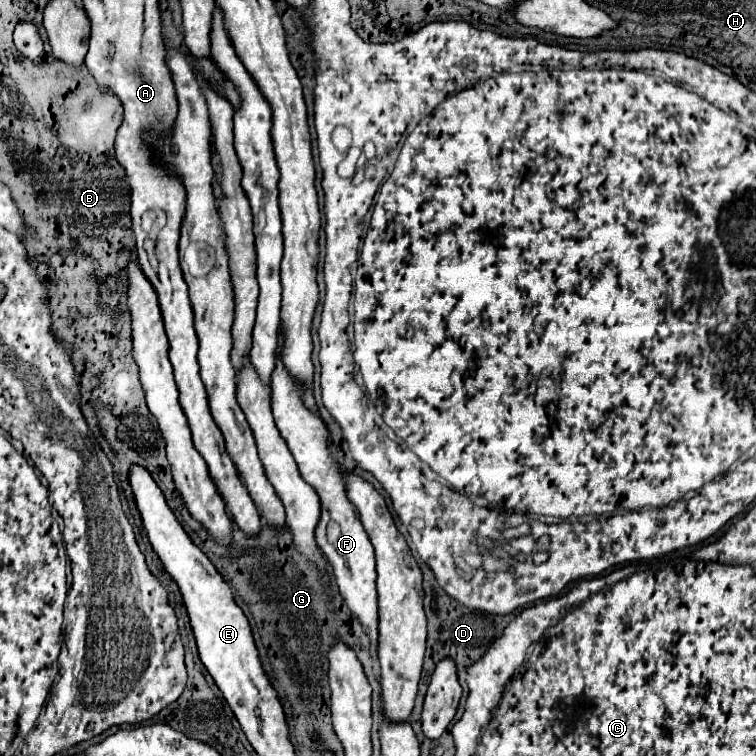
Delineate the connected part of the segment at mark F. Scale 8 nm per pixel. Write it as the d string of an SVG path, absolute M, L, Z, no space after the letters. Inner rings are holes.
M277 359L277 367L273 373L273 417L275 425L281 433L281 437L287 441L301 477L313 485L313 489L321 497L321 519L315 531L317 545L327 557L335 583L339 587L339 593L345 601L345 605L355 613L357 621L367 629L367 637L373 647L373 655L377 655L377 639L379 639L379 611L377 611L377 589L375 589L375 555L373 555L373 545L359 521L359 511L357 507L347 499L343 477L341 477L341 467L335 461L335 457L329 451L329 439L327 431L323 427L323 421L319 421L317 415L307 413L303 401L301 401L301 385L285 371L283 363Z

